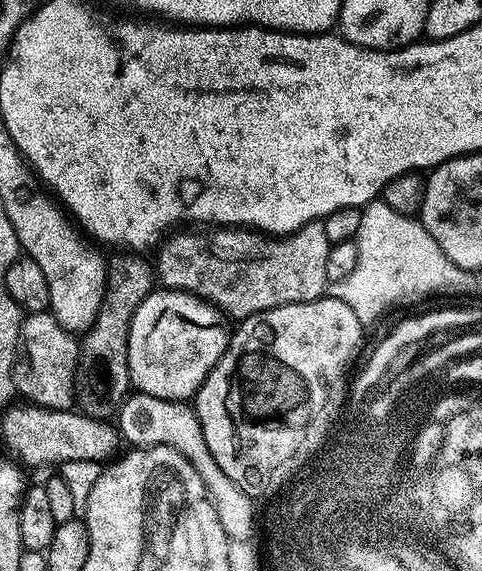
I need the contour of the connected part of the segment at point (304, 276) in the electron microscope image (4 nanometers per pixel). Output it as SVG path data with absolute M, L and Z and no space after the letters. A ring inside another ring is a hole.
M319 220L304 224L298 232L276 238L228 226L210 231L213 232L210 236L197 237L191 230L184 232L187 233L166 239L160 245L155 259L156 279L160 283L162 280L166 289L198 296L228 319L230 316L233 322L275 306L311 302L326 295L330 283L327 254L331 245Z

